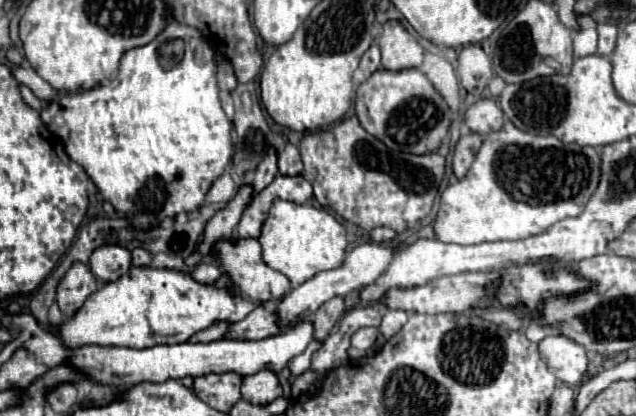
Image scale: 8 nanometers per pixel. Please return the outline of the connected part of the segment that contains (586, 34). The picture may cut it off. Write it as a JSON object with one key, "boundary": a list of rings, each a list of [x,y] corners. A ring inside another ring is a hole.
{"boundary":[[[584,21],[578,31],[574,31],[572,41],[574,41],[574,57],[586,57],[596,53],[596,23],[594,21]]]}

